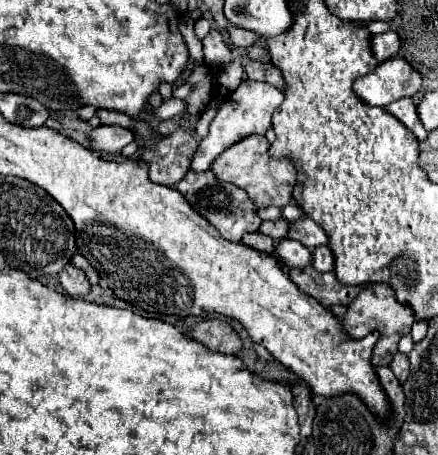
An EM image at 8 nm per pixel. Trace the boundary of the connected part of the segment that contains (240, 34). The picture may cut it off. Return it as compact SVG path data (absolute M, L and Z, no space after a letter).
M228 27L228 37L230 37L232 47L238 47L238 49L246 49L246 47L250 47L250 45L254 45L258 41L246 29L236 29L236 27Z

